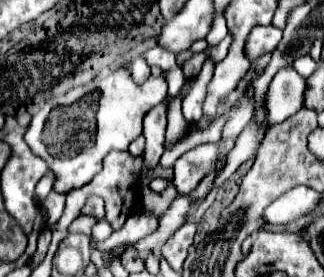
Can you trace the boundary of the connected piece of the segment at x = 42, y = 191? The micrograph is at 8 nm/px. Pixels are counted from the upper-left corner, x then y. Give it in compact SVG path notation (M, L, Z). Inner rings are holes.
M48 172L48 174L38 182L38 186L36 186L36 200L38 200L38 204L42 204L42 202L46 200L46 196L50 194L52 182L54 182L54 174L52 174L52 172Z

